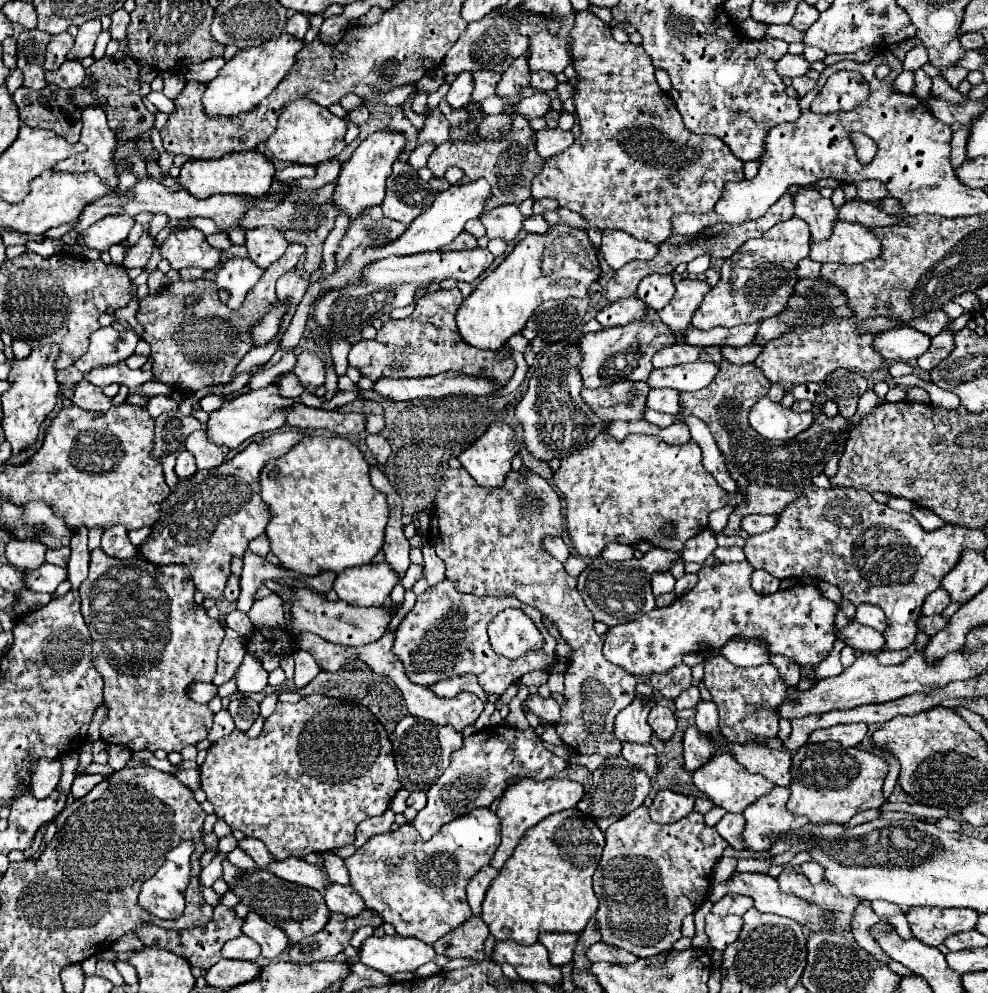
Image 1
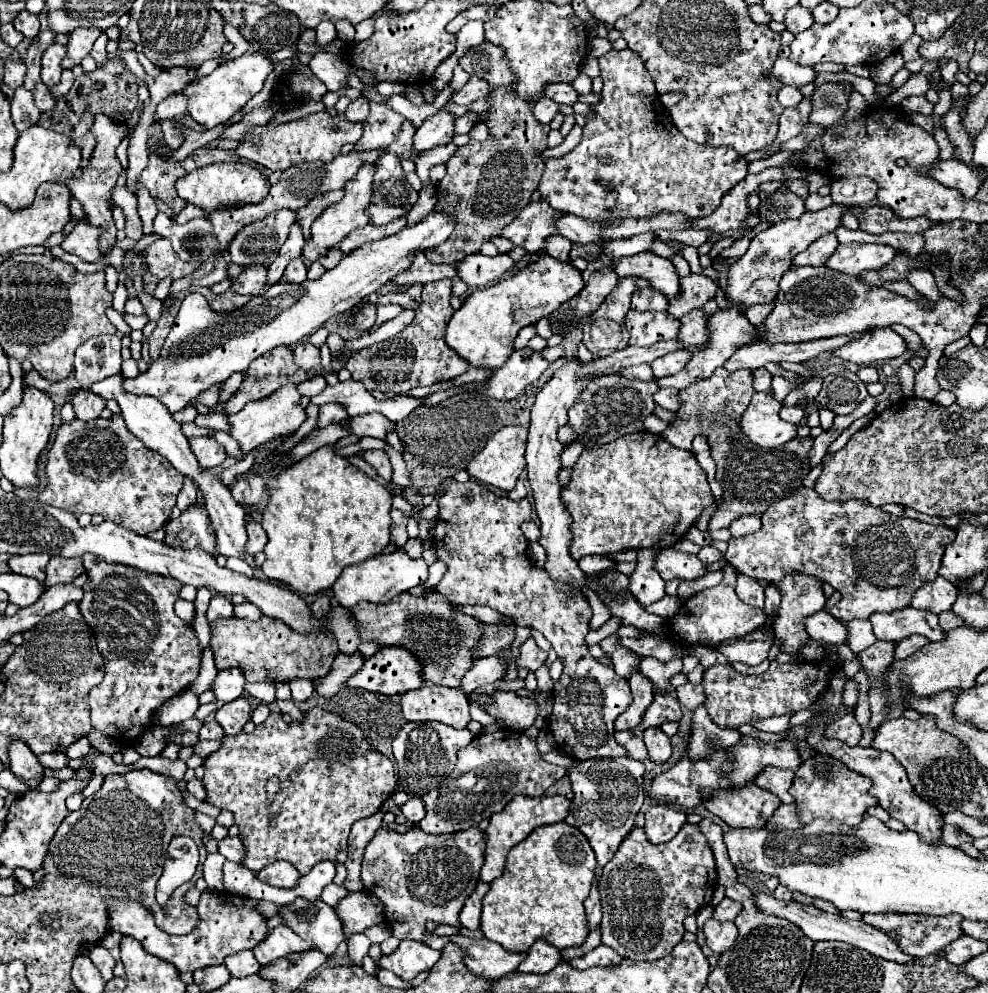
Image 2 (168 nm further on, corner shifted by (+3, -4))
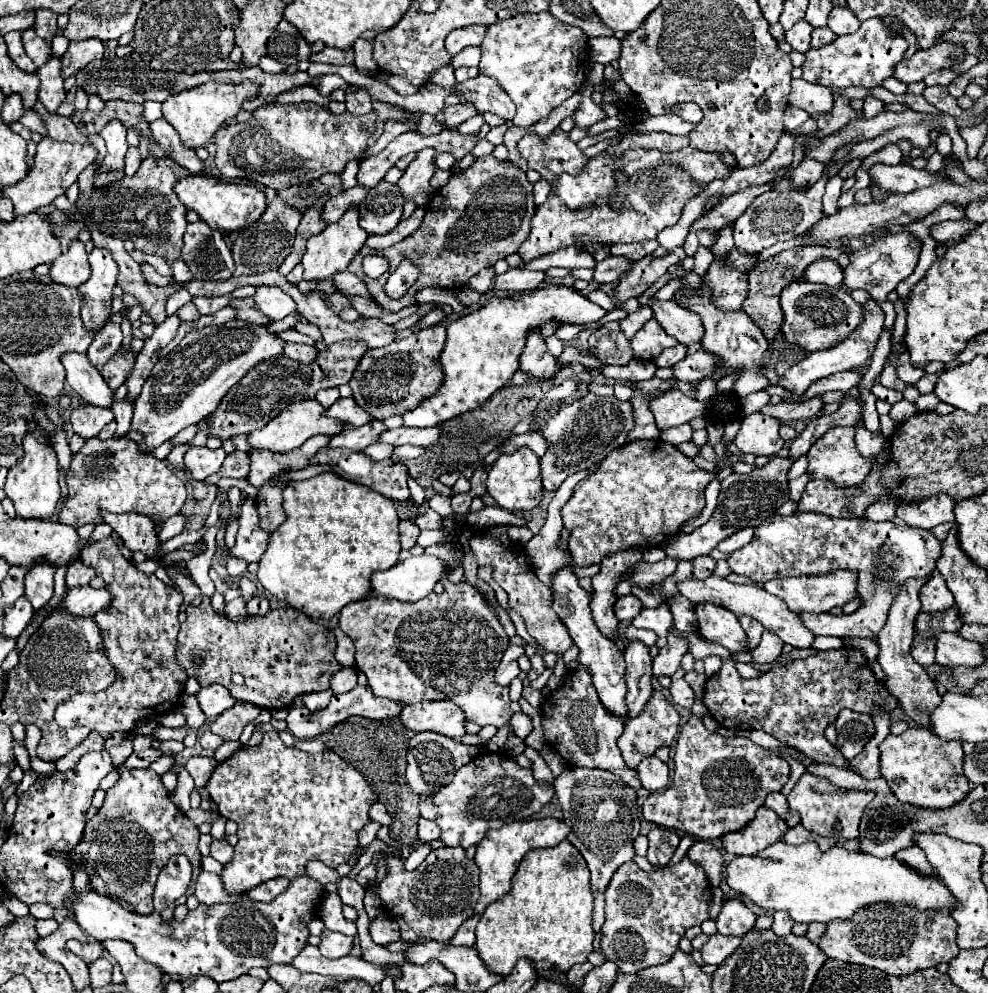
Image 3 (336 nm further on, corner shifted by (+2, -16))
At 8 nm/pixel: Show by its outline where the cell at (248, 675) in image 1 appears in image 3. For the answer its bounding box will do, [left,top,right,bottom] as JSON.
[197,684,235,716]

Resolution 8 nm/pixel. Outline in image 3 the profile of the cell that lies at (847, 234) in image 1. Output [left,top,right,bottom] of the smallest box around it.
[843,232,921,302]

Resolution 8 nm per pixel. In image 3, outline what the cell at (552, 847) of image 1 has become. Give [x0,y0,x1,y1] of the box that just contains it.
[477,840,593,976]

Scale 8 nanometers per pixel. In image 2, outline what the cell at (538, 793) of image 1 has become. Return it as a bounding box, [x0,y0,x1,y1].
[480,794,570,882]

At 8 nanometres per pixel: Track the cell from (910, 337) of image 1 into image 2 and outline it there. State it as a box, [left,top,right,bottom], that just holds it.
[834,328,908,364]

